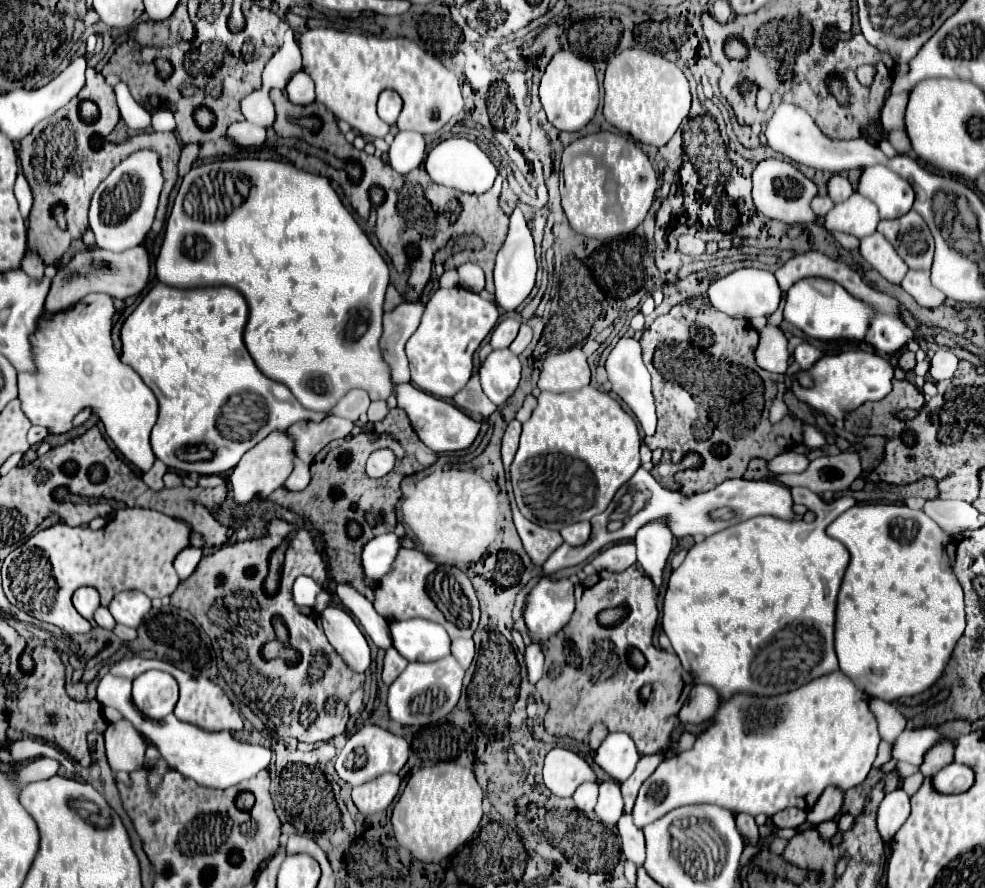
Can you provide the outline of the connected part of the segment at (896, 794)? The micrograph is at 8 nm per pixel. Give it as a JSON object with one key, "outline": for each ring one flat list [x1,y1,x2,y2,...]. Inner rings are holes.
{"outline":[[896,788,894,792,886,794,880,808,878,808,878,832,884,842,890,842,894,834,900,830,900,826,908,820,910,816,910,796,902,790]]}

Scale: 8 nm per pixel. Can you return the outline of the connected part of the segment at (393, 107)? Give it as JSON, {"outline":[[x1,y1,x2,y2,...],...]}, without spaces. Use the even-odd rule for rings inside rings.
{"outline":[[384,90,378,98,378,116,386,124,394,124,402,110,402,98,394,90]]}

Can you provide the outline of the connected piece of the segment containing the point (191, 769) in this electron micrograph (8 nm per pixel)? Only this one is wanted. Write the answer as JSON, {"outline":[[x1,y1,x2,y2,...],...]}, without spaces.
{"outline":[[106,674,100,684,98,684,98,702,102,706,114,706,120,710,126,720,134,724,138,732,148,736,148,740,160,750,168,766,182,776,198,782,200,786,206,788,230,788,236,786,252,776,256,776,260,770,266,770,272,760,272,750,256,744,246,744,240,740,234,740,230,732,206,732,200,730,198,726,190,726,186,722,180,722,174,714,168,714,164,720,156,722,146,718,132,702,130,696,130,686,132,682,126,678,118,678,112,674]]}

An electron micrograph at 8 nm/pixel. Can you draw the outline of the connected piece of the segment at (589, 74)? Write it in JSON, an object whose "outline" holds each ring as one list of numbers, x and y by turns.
{"outline":[[558,52,550,60,540,80,540,102,550,124,558,130,574,132,588,124,598,108,598,80,590,62,574,56,572,52]]}

